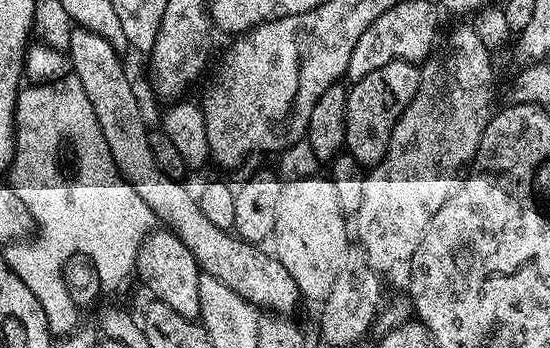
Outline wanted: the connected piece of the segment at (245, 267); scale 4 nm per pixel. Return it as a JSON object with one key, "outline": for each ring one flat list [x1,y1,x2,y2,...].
{"outline":[[74,26,67,48,68,55,73,62,72,74,83,85,83,93,87,93,91,109,95,109,103,141,107,141,107,149,115,161,118,173,133,186,139,197,143,197,143,201,147,201,158,220,173,234,178,235,187,249,191,249,202,272,223,281,227,289,235,289,239,297,258,309,284,316,293,313,289,311,296,309,297,302,302,302,303,296,295,283,295,277,291,277,291,273,283,269,276,254,269,252,268,255,261,251,265,249,238,239,236,234,215,229,215,225,207,221,203,209,199,209,197,195,189,192,184,187,184,182,167,177,159,169,149,140,151,128,145,124,137,91,133,88,132,81,125,76,125,67,121,64,122,56,119,52,97,33]]}

